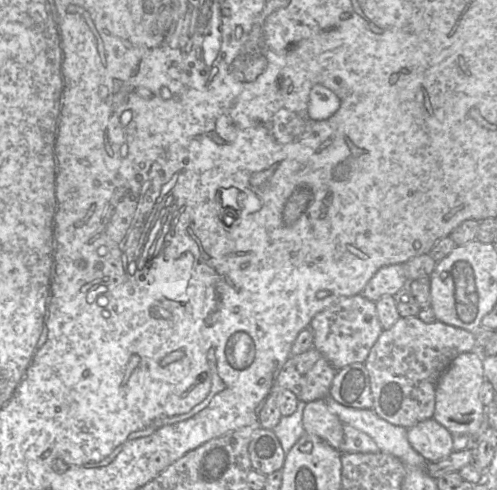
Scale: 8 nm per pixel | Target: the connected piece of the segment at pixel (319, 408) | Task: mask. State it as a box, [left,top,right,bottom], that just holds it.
[303,399,344,450]

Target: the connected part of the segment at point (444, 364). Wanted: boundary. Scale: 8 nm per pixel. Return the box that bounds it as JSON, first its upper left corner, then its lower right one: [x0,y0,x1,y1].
[364,316,479,428]

